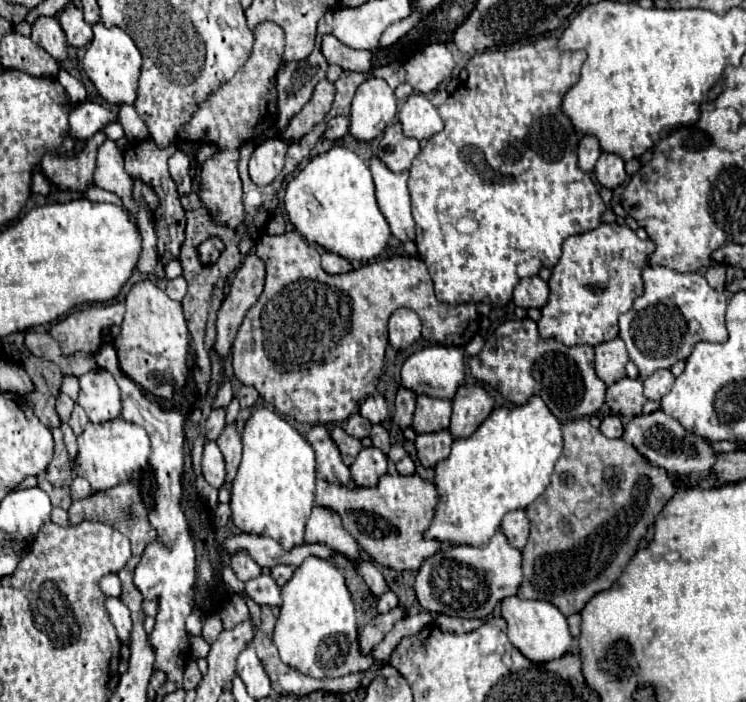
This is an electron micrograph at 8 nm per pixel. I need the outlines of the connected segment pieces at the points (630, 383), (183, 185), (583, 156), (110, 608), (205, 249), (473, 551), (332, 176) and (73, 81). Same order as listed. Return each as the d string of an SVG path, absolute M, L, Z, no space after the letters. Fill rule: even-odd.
M621 378L619 382L611 384L605 394L605 404L611 408L611 412L623 414L627 418L641 414L645 402L643 384L633 378Z
M177 150L171 156L171 160L169 160L169 172L171 172L171 178L177 184L177 192L181 196L189 194L191 192L191 186L193 186L191 184L191 176L189 176L189 158L181 150Z
M583 136L579 140L579 148L577 148L577 156L579 156L579 168L587 174L593 172L595 168L595 162L601 154L601 148L599 148L599 142L595 136Z
M107 598L105 610L109 614L111 624L117 628L117 636L123 644L129 644L129 632L131 632L131 612L119 598Z
M217 238L217 242L203 242L199 246L199 256L205 264L209 264L209 262L215 262L219 258L221 250L223 250L223 242L221 242L221 238Z
M495 532L483 548L457 544L429 556L415 576L413 590L427 612L457 618L485 618L503 598L517 594L521 580L521 552L509 546L503 532Z
M333 146L329 152L309 160L285 188L285 210L289 222L307 242L317 242L349 262L377 258L391 236L391 228L375 200L375 184L367 162L345 146Z
M61 68L61 70L59 70L57 80L59 80L59 82L61 82L61 86L67 90L67 94L69 94L71 102L83 102L83 100L85 100L85 96L87 96L85 86L83 86L77 78L73 78L65 68Z

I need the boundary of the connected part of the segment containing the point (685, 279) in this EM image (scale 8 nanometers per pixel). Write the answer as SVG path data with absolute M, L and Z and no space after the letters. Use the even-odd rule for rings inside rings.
M647 266L641 272L641 278L645 284L643 294L635 300L633 308L619 318L619 338L627 344L629 358L639 368L639 380L645 380L661 368L671 368L677 360L687 360L699 340L727 342L727 296L723 292L715 292L703 274L677 274L663 266ZM689 320L697 320L703 326L703 332L691 336L687 330Z

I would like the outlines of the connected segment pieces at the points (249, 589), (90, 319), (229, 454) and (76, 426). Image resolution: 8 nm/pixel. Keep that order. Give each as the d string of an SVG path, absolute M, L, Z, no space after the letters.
M261 574L245 582L245 594L259 606L281 606L281 588L269 574Z
M121 302L91 306L71 312L65 320L53 324L49 334L59 342L63 356L71 356L75 352L95 354L101 348L103 328L121 322L123 314L125 308Z
M235 422L225 424L223 432L219 434L219 438L215 440L221 454L225 456L225 464L227 464L227 480L233 482L235 472L239 468L239 460L241 460L241 436L237 432Z
M75 404L75 410L73 410L71 418L69 418L69 426L75 432L75 436L79 436L87 424L89 424L89 418L87 418L85 410L79 404Z

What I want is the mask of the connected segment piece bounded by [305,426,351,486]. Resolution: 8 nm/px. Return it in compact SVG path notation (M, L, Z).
M315 426L305 434L307 442L311 444L311 448L315 450L315 470L317 470L317 478L323 478L331 484L339 484L339 486L347 486L351 482L351 474L349 468L343 464L339 450L335 448L327 428L323 426Z

